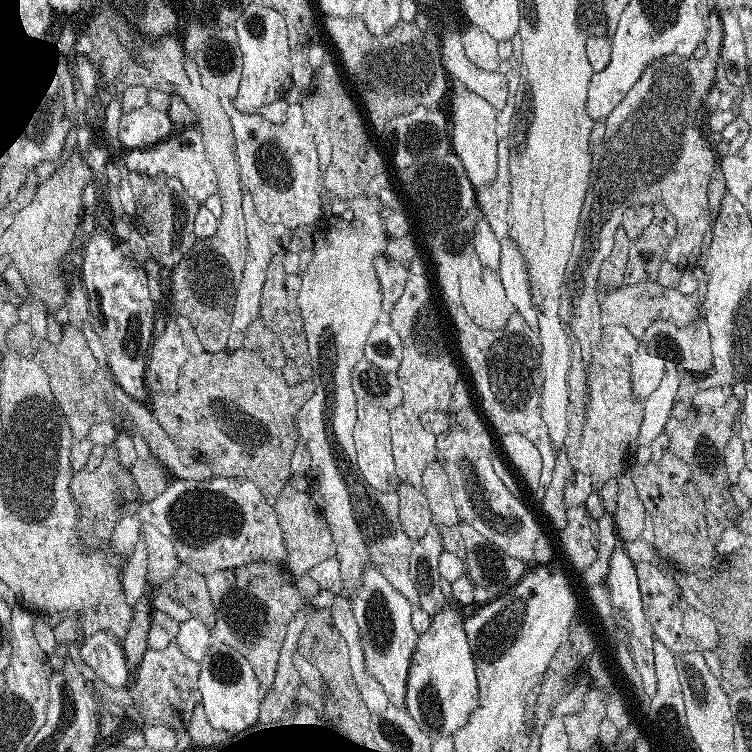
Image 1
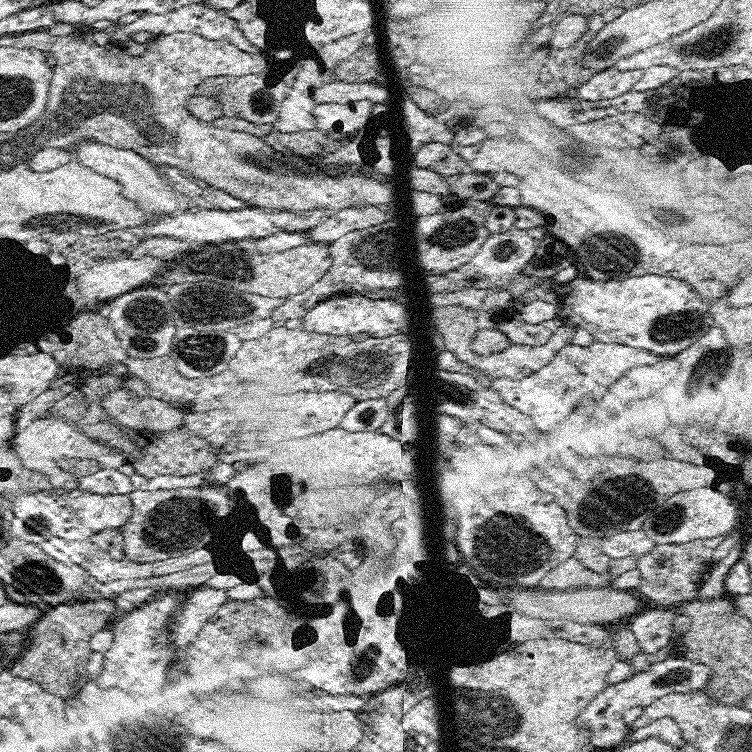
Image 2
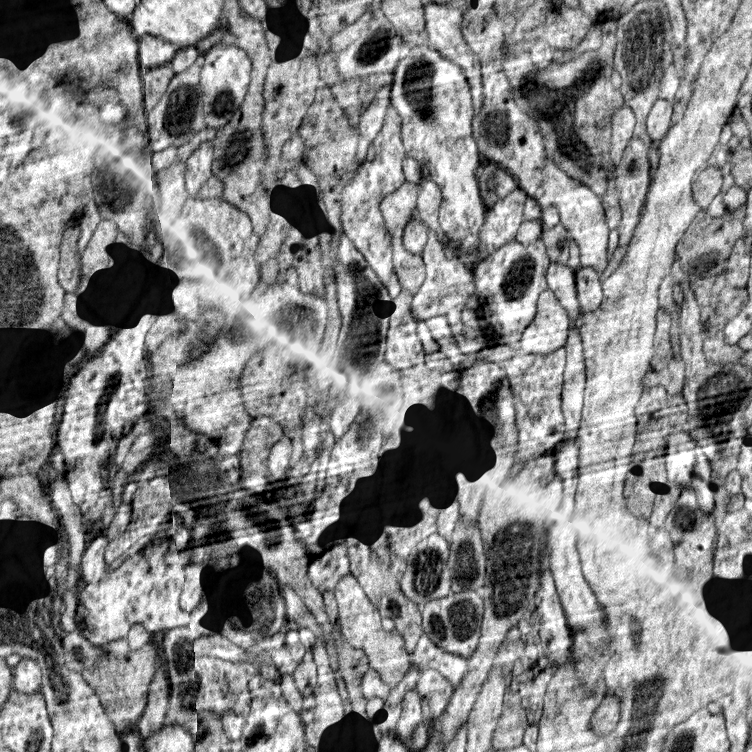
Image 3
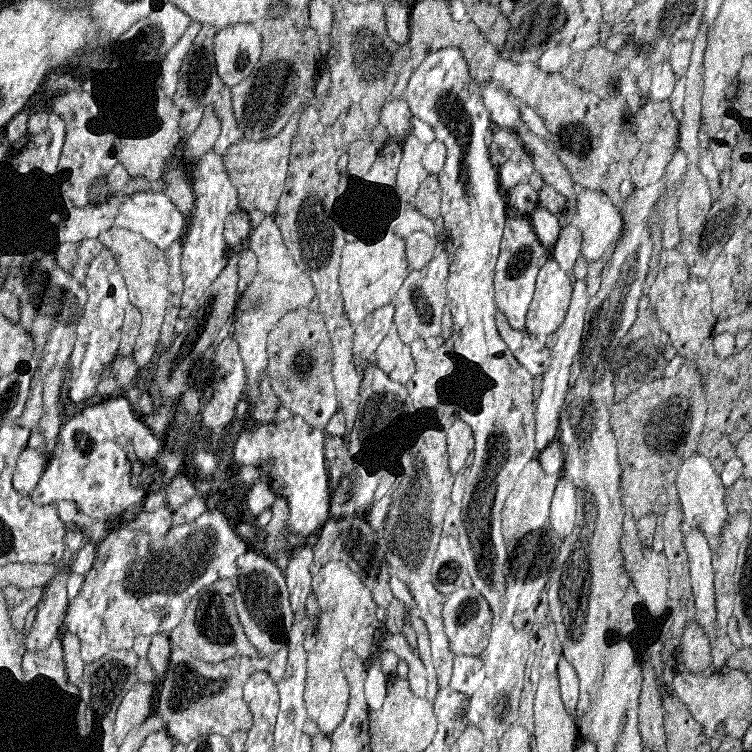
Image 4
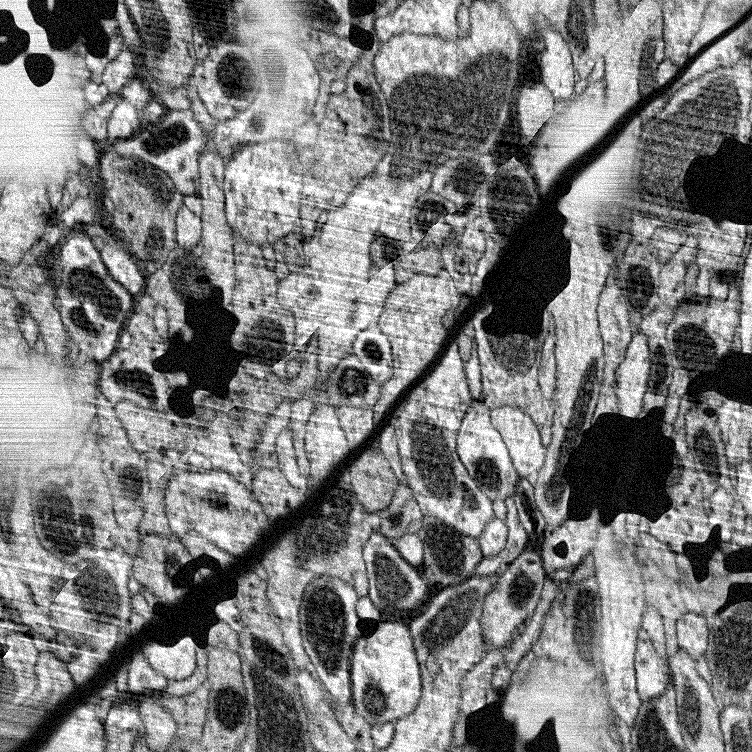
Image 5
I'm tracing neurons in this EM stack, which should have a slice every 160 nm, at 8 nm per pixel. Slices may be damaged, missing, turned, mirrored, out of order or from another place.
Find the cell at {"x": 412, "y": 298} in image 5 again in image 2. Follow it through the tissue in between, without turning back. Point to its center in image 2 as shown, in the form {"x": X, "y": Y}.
{"x": 288, "y": 361}

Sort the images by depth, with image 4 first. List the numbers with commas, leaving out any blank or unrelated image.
4, 3, 2, 1, 5

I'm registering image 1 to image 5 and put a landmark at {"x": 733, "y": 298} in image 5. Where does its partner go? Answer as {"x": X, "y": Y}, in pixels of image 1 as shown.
{"x": 700, "y": 286}

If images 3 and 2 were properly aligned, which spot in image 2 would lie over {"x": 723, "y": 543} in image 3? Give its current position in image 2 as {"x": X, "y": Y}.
{"x": 229, "y": 64}

